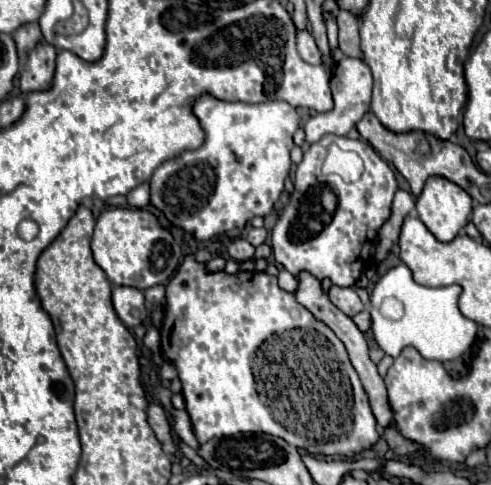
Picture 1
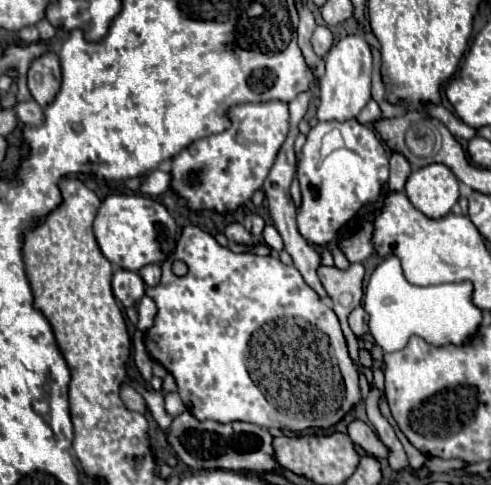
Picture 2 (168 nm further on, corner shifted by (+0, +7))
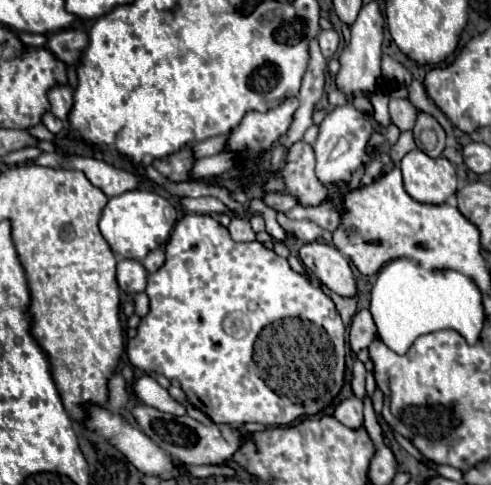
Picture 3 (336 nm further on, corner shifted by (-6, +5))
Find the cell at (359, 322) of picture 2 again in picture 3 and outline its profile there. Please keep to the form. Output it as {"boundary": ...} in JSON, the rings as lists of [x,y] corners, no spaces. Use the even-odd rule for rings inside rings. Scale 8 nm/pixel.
{"boundary":[[[362,309],[354,315],[352,327],[350,327],[350,347],[354,353],[360,351],[360,347],[368,347],[376,337],[376,325],[370,311]]]}

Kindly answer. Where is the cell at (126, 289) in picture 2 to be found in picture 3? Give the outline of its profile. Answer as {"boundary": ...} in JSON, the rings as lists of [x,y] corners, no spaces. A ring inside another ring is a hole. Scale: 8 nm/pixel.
{"boundary":[[[122,259],[118,263],[118,285],[124,293],[130,293],[130,295],[142,293],[146,287],[146,277],[148,273],[144,271],[140,261]]]}

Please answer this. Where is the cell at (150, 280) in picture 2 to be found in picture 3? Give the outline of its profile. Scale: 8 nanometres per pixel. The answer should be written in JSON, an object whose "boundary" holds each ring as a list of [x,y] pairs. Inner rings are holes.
{"boundary":[[[156,249],[156,251],[148,253],[146,259],[142,261],[142,265],[144,265],[144,269],[146,269],[148,273],[158,271],[158,269],[164,265],[164,249]]]}

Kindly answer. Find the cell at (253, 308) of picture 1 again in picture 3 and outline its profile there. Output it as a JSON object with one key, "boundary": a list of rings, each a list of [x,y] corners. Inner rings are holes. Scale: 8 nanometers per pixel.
{"boundary":[[[186,215],[182,217],[172,235],[166,243],[166,263],[156,271],[148,275],[148,287],[146,295],[150,297],[150,313],[142,317],[138,335],[128,341],[128,359],[132,365],[136,365],[140,371],[156,371],[162,373],[168,379],[176,379],[186,393],[186,399],[206,413],[214,423],[228,423],[228,425],[242,425],[242,423],[262,423],[266,427],[282,427],[290,425],[300,417],[320,415],[328,407],[334,405],[338,399],[342,387],[344,387],[344,371],[346,371],[346,339],[344,339],[344,325],[340,319],[340,313],[336,311],[330,297],[322,293],[320,287],[312,285],[308,279],[304,279],[300,273],[296,273],[284,257],[278,257],[274,251],[266,249],[262,243],[236,243],[232,241],[226,227],[218,225],[216,219],[208,215]]]}

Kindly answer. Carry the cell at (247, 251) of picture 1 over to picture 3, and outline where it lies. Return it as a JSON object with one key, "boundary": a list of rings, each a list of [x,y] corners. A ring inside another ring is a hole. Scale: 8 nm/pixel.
{"boundary":[[[232,217],[228,231],[234,241],[256,241],[256,233],[250,227],[250,221],[246,217]]]}

